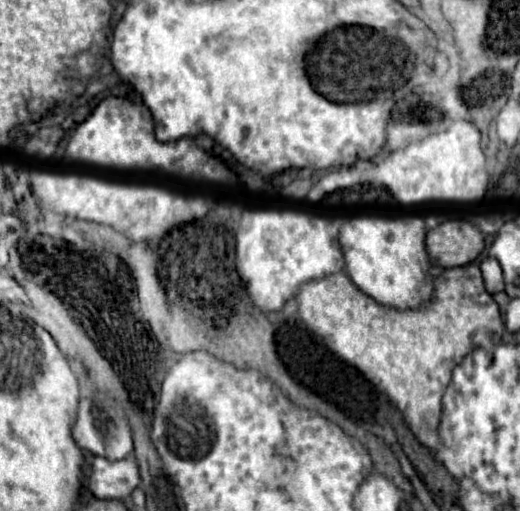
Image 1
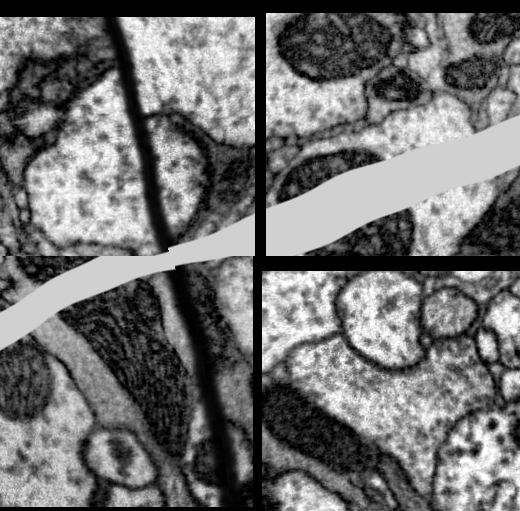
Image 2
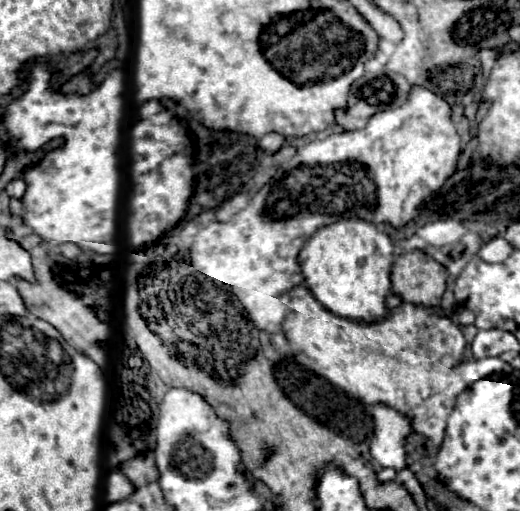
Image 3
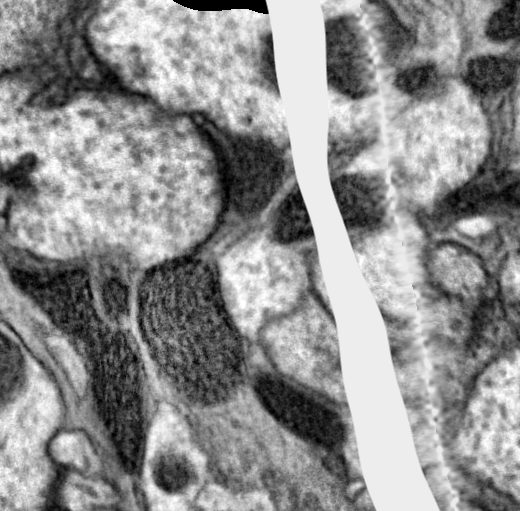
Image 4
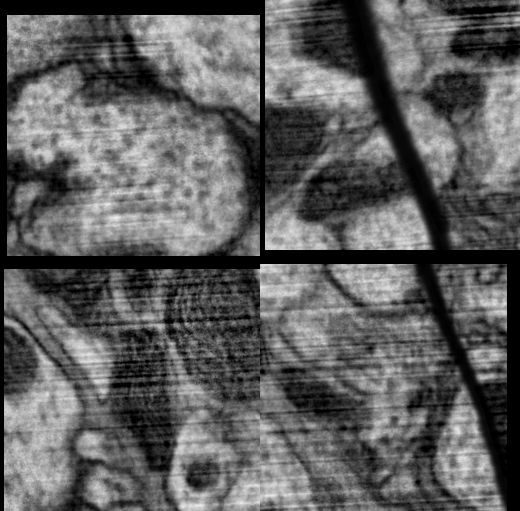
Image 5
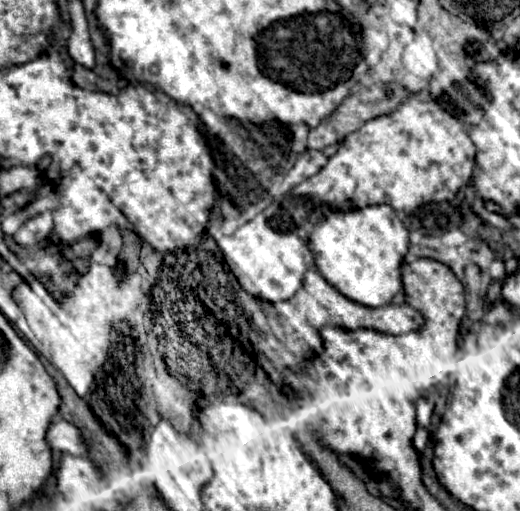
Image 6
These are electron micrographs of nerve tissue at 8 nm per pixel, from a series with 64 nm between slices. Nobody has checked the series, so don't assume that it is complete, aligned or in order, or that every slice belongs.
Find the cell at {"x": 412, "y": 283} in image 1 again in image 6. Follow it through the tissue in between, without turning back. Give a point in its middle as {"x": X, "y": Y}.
{"x": 360, "y": 253}

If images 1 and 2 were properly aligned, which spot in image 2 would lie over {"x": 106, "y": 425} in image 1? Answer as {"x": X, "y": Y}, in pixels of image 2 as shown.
{"x": 126, "y": 455}

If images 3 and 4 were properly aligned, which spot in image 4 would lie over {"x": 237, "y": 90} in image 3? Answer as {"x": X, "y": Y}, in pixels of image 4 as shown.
{"x": 255, "y": 107}

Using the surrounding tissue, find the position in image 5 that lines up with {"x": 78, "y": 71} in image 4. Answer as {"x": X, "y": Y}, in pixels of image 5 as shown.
{"x": 119, "y": 67}

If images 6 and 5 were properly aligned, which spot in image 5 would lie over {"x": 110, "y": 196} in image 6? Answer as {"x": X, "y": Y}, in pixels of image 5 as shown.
{"x": 133, "y": 204}

